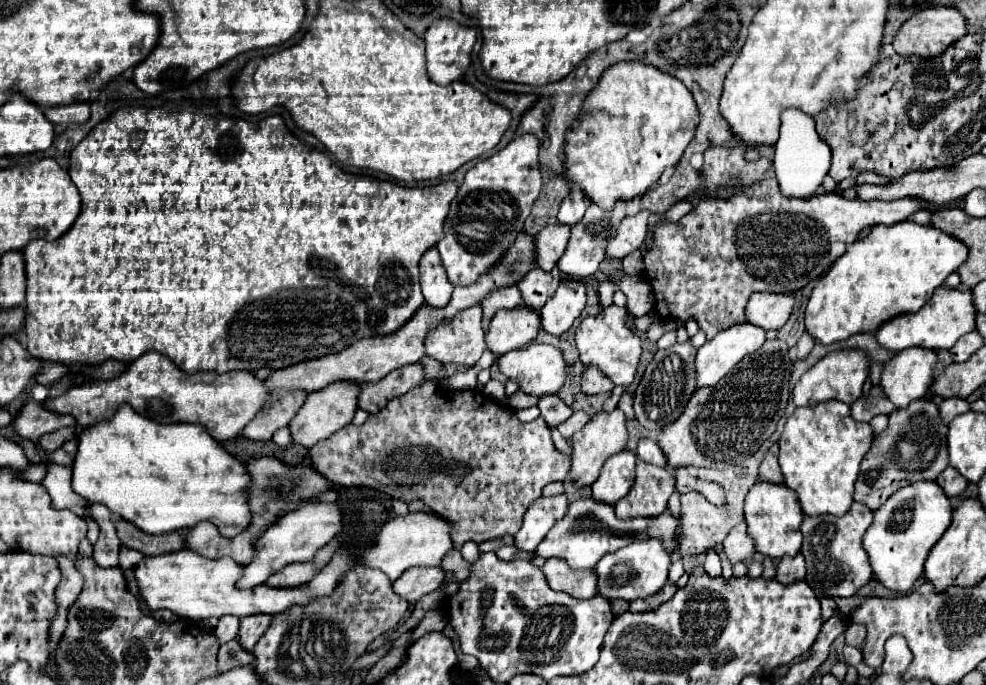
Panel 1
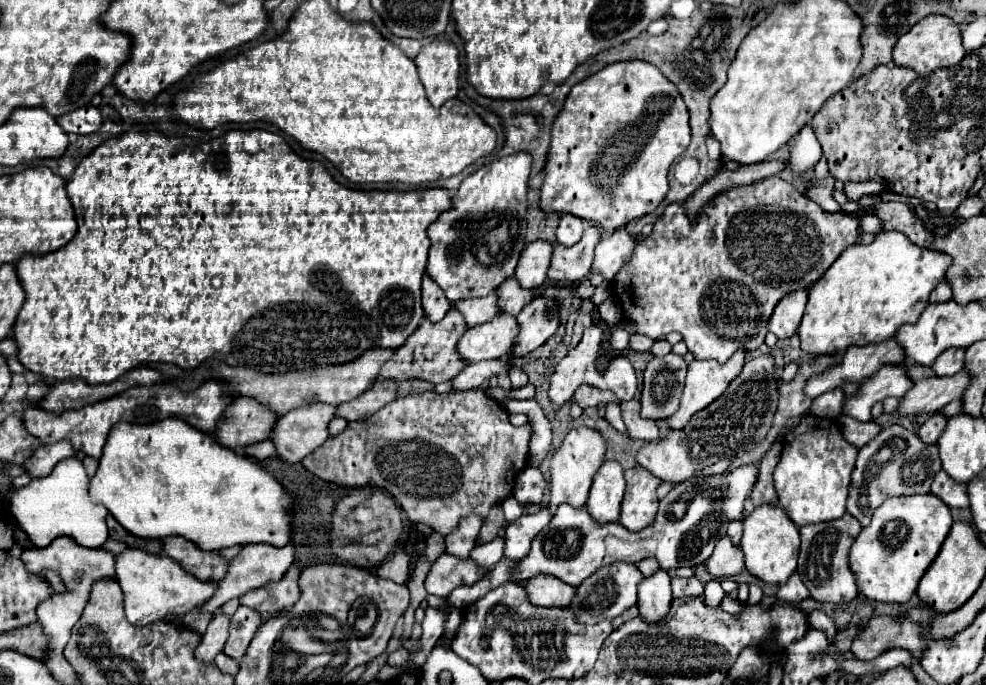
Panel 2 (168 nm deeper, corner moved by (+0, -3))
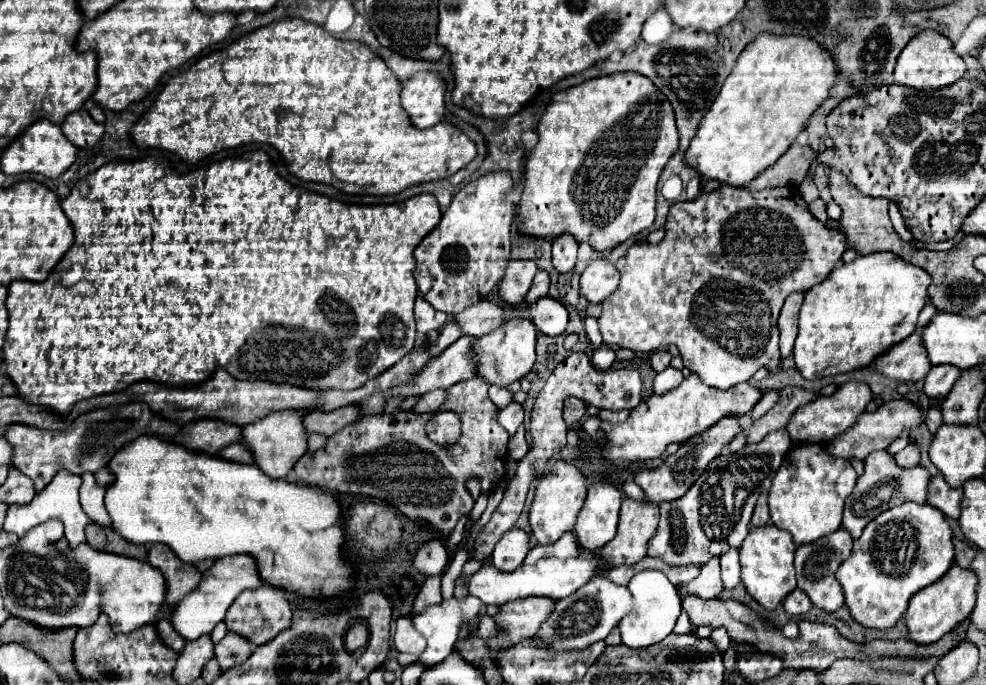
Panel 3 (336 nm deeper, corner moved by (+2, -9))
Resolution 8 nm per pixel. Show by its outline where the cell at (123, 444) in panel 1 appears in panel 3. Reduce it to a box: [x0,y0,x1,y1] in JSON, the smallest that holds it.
[106,435,352,597]

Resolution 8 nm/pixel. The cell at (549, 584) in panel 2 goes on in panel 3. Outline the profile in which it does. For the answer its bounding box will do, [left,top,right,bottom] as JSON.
[488,597,556,657]

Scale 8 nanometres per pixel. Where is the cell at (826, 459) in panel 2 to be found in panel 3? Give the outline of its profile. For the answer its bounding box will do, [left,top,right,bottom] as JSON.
[770,443,858,545]

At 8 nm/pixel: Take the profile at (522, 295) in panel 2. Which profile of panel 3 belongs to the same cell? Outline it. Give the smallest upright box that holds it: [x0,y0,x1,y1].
[454,299,504,337]

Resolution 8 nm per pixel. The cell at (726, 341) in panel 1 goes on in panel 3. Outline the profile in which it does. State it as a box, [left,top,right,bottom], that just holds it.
[602,373,762,469]

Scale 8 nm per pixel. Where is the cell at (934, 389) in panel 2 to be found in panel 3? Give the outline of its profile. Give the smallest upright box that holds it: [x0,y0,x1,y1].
[828,399,926,459]

